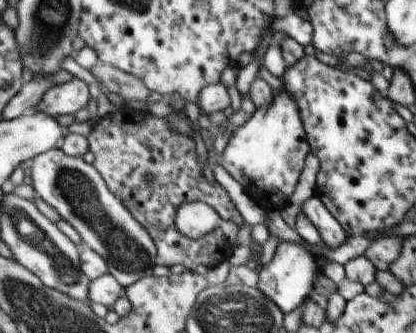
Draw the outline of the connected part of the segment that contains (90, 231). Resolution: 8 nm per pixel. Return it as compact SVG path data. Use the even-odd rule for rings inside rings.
M60 147L41 153L35 160L28 163L31 167L33 187L41 199L57 209L59 215L72 225L81 236L84 247L89 247L99 253L105 263L109 274L119 281L121 287L135 283L138 279L150 276L156 265L156 245L147 230L131 215L131 212L113 195L107 183L93 165L87 164L82 157L73 157L63 153Z

